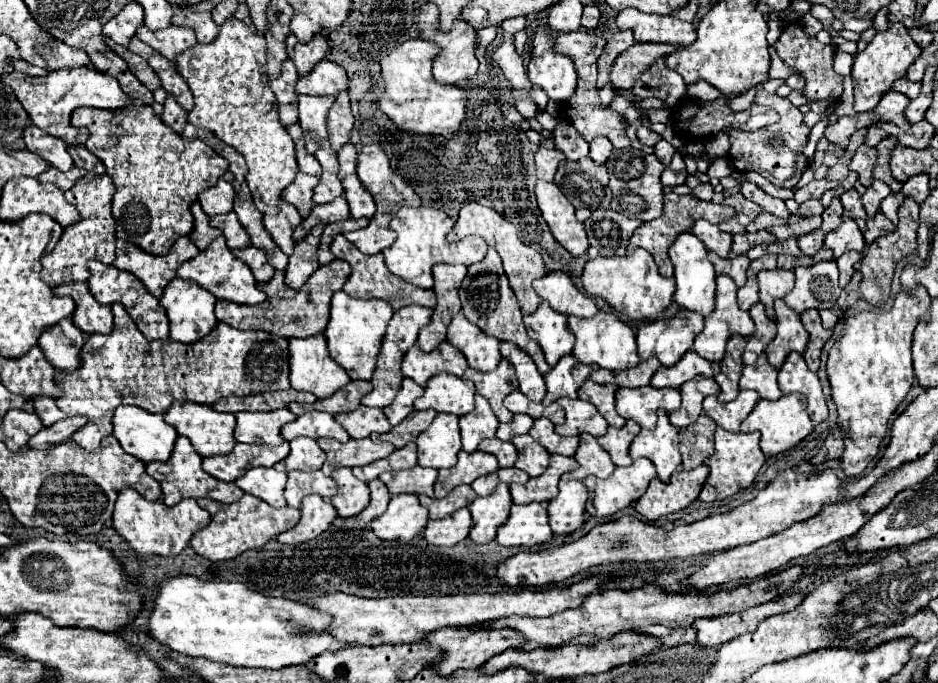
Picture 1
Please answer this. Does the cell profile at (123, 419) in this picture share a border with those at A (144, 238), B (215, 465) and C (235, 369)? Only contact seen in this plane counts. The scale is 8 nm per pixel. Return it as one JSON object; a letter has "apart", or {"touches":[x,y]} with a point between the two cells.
{"A":"apart","B":"apart","C":{"touches":[136,406]}}

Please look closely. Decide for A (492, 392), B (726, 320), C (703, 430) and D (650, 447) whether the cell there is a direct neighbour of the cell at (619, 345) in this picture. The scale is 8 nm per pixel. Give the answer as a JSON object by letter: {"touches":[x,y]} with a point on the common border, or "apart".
{"A":"apart","B":"apart","C":"apart","D":"apart"}

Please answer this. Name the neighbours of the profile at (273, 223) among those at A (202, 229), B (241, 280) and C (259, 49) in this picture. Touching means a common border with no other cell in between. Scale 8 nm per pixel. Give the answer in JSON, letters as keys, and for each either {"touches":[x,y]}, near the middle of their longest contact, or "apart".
{"A":"apart","B":"apart","C":{"touches":[274,213]}}

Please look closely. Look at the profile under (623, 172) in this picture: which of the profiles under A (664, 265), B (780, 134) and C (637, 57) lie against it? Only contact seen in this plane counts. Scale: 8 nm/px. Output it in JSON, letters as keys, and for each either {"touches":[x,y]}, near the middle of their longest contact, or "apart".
{"A":{"touches":[660,215]},"B":"apart","C":"apart"}

